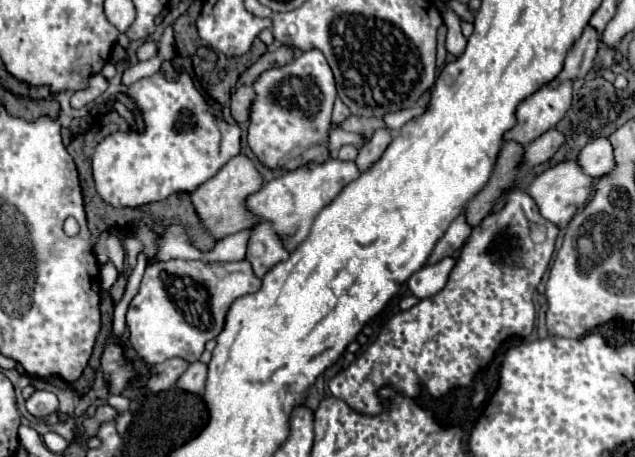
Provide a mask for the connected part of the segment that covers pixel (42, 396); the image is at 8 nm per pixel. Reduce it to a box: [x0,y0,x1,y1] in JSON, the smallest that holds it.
[26,390,58,418]

